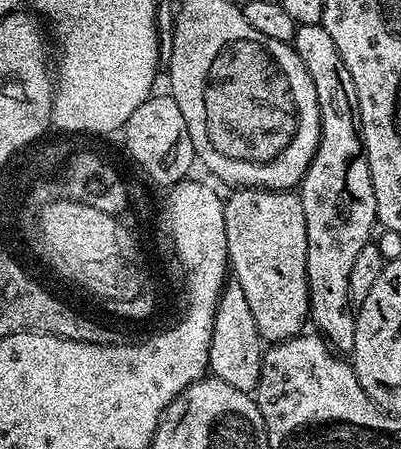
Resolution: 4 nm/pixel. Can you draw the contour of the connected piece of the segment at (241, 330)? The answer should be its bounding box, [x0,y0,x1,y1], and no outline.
[208,280,263,393]

